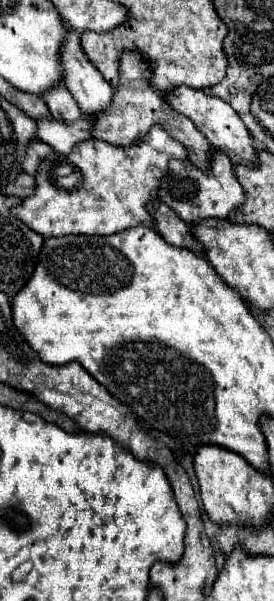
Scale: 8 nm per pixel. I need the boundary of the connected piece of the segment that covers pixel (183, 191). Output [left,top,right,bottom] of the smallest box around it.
[160,151,246,225]

